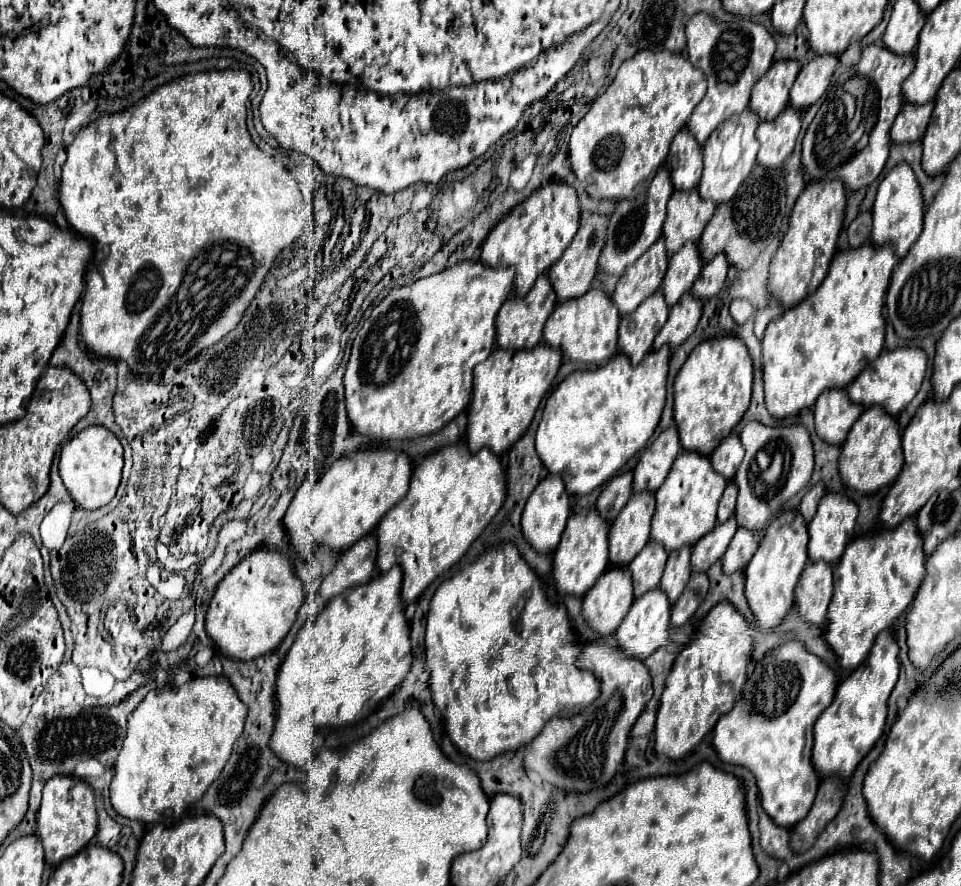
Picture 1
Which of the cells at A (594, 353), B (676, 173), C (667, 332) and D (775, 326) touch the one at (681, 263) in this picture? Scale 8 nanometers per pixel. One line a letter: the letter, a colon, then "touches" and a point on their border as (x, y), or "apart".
A: apart
B: apart
C: touches (679, 298)
D: apart

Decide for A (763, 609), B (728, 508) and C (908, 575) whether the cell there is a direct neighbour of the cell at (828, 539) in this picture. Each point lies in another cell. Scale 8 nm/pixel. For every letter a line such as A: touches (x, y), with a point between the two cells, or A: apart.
A: touches (807, 542)
B: apart
C: touches (846, 547)

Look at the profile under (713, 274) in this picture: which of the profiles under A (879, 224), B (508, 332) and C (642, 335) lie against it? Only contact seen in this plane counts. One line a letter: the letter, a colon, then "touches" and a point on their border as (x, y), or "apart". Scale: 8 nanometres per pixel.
A: apart
B: apart
C: apart

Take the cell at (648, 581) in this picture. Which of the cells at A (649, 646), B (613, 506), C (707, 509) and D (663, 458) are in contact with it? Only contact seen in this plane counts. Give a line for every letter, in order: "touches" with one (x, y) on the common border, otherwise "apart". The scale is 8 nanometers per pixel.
A: touches (646, 592)
B: apart
C: touches (659, 544)
D: apart

